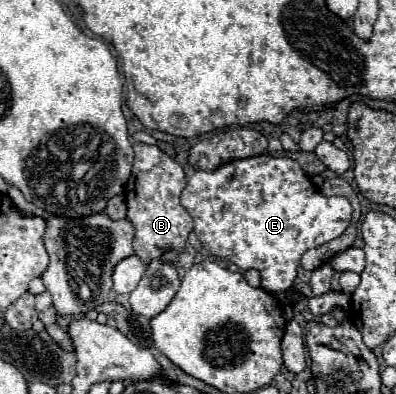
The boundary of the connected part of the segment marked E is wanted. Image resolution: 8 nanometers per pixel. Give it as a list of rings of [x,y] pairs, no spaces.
[[[273,155],[235,159],[215,171],[195,171],[181,193],[181,203],[193,217],[197,239],[239,269],[257,269],[269,293],[291,289],[301,255],[339,237],[351,221],[345,197],[325,197],[297,161]]]

